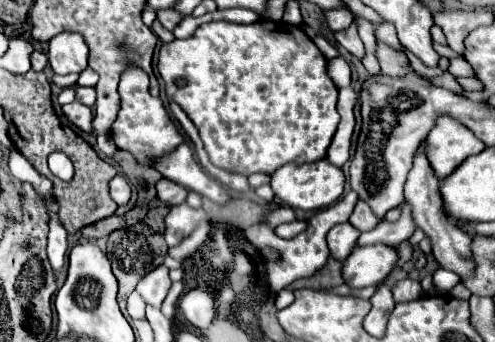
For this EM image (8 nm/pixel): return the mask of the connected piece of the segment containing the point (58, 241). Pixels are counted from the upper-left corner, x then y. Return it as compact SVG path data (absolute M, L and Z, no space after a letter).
M53 200L47 202L49 214L51 214L51 222L49 222L49 246L47 246L47 254L49 254L49 262L53 266L55 272L59 272L65 264L65 252L67 252L67 232L61 226L59 218L57 218L57 206Z

